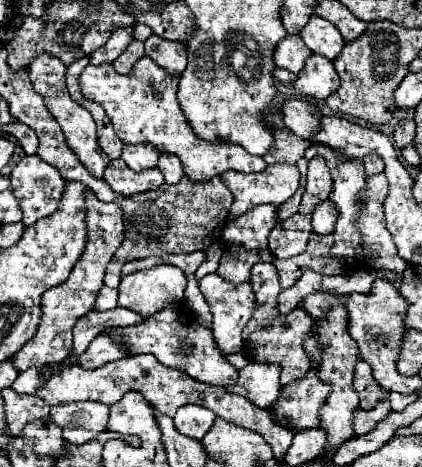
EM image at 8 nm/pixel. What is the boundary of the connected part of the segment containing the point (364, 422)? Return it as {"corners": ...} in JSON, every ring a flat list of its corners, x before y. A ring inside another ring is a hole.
{"corners":[[381,400,373,410,359,410,355,412,355,424,353,430,357,436,371,432,371,428,375,428,375,424,379,420,383,420,383,416,387,416,387,412,391,412,389,400]]}

